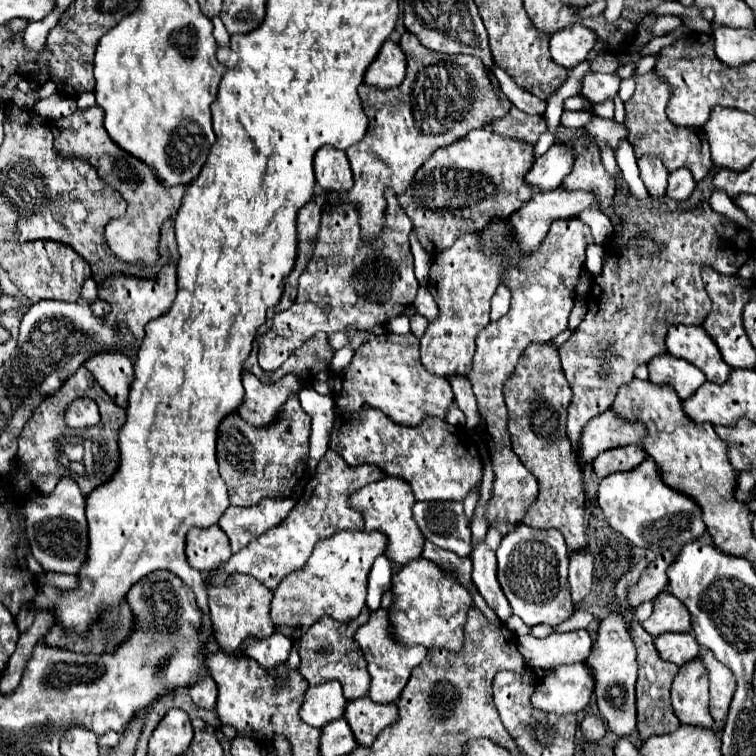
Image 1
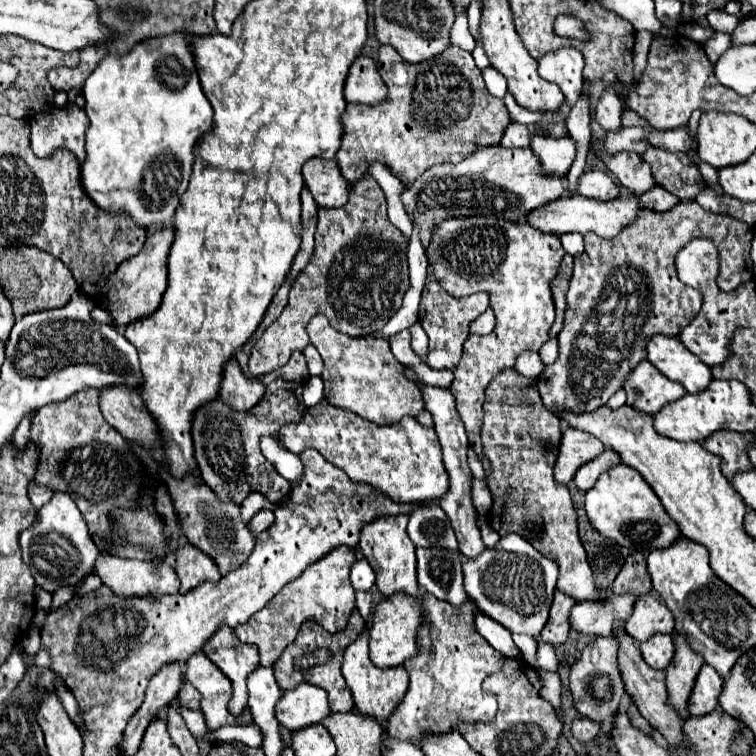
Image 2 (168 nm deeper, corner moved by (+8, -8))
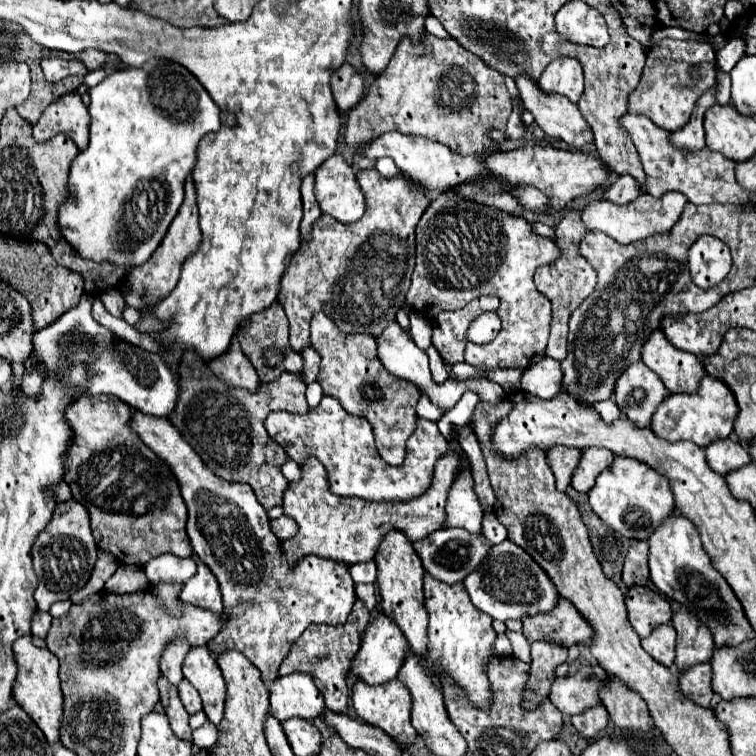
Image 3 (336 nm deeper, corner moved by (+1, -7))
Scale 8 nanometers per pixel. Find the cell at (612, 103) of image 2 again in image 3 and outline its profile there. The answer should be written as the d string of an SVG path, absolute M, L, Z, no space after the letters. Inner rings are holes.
M625 113L619 123L623 123L623 129L629 133L631 141L635 143L639 157L643 161L643 169L647 173L645 191L653 197L661 197L667 191L679 191L683 193L691 203L741 203L747 201L751 195L739 187L735 181L735 161L727 159L725 155L713 153L707 147L699 153L681 153L673 149L669 143L669 133L657 125L653 125L645 115Z

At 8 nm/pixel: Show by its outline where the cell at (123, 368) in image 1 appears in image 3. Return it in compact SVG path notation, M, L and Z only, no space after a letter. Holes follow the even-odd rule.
M131 409L131 429L135 429L139 439L163 459L177 477L189 511L187 535L193 551L221 585L223 605L231 621L209 643L213 655L237 649L261 669L263 681L277 679L279 665L289 647L311 623L341 625L347 621L351 605L357 599L349 567L309 555L289 569L279 551L279 539L271 533L267 511L259 505L249 485L219 481L219 477L203 465L191 445L179 437L169 417L147 417L147 413Z

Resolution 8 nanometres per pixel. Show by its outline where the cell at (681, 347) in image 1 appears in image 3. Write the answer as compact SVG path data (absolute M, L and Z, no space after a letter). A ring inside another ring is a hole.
M657 329L643 345L641 359L651 367L671 393L695 393L699 381L707 375L701 359L693 353L673 347L665 333Z

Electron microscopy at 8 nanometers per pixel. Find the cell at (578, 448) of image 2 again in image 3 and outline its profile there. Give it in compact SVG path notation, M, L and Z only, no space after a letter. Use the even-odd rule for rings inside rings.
M555 445L555 449L549 451L549 465L553 469L553 475L557 479L557 489L565 491L571 485L571 473L575 471L575 465L579 465L579 453L581 449L567 449L563 445Z

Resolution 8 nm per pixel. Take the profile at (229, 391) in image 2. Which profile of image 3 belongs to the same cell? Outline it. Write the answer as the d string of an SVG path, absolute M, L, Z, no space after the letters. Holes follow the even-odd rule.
M233 339L231 349L229 349L225 355L209 361L207 365L209 365L209 369L211 369L225 385L243 387L243 389L247 389L247 391L251 391L251 393L255 393L255 389L259 389L259 383L261 383L261 381L259 381L259 375L255 373L251 361L243 355L237 339Z

